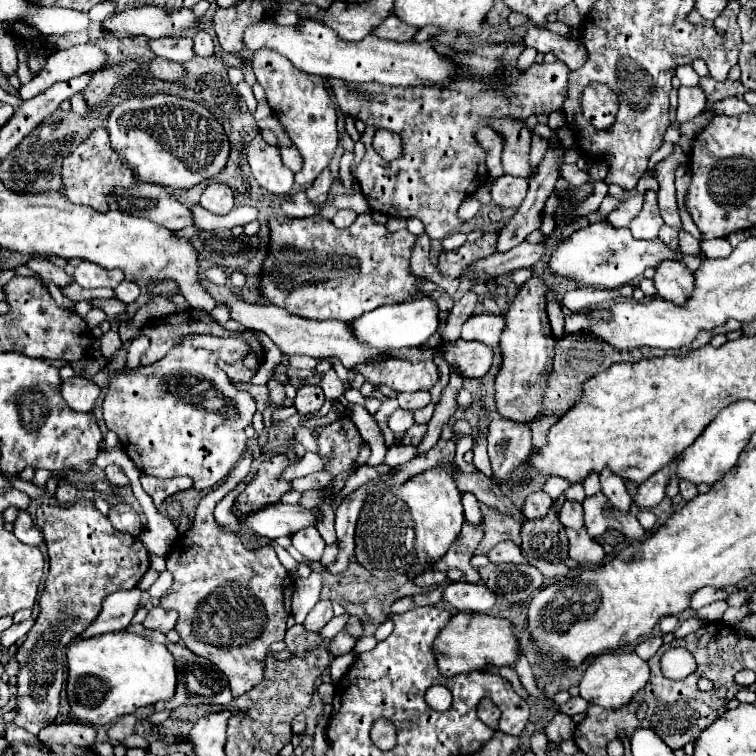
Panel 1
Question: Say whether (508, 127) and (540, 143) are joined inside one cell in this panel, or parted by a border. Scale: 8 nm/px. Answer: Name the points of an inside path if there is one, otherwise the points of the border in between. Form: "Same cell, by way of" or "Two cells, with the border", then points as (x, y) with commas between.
Two cells, with the border (531, 135), (531, 152), (529, 153), (529, 161), (531, 163), (532, 174), (534, 175)

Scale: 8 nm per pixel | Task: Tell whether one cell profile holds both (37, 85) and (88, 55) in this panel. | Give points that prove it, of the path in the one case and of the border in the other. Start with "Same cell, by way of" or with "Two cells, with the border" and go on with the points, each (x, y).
Same cell, by way of (64, 67)

